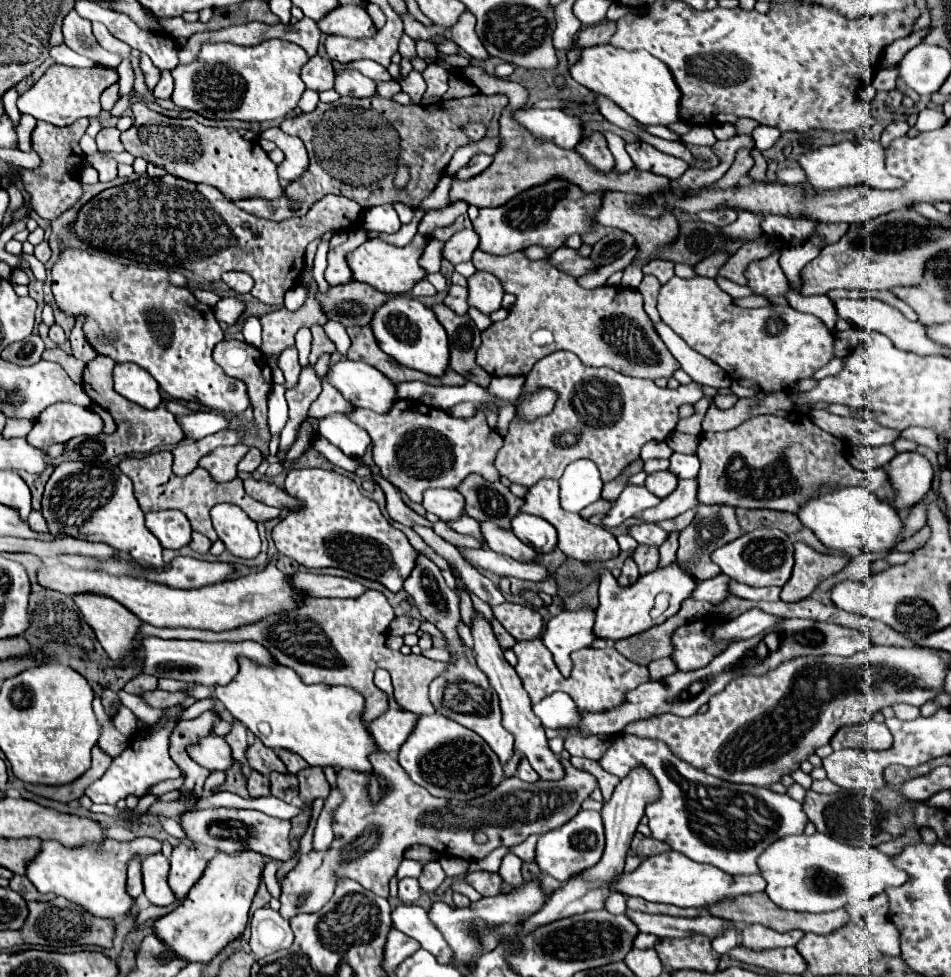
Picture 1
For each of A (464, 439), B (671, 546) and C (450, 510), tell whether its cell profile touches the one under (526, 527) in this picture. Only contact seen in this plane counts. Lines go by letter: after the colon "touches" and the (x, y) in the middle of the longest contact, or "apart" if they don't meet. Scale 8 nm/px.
A: apart
B: apart
C: apart

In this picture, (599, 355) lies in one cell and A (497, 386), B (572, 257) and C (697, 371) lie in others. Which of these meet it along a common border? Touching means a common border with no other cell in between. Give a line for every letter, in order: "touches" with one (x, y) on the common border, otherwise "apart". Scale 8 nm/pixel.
A: touches (509, 375)
B: touches (561, 270)
C: touches (666, 345)

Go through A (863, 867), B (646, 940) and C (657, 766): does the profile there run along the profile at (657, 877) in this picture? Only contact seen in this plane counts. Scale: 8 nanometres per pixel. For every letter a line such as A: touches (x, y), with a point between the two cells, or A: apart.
A: touches (763, 879)
B: apart
C: touches (711, 864)

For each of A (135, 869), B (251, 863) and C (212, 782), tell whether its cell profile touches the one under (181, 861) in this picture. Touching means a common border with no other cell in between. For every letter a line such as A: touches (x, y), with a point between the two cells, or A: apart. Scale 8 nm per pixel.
A: apart
B: touches (197, 880)
C: apart

